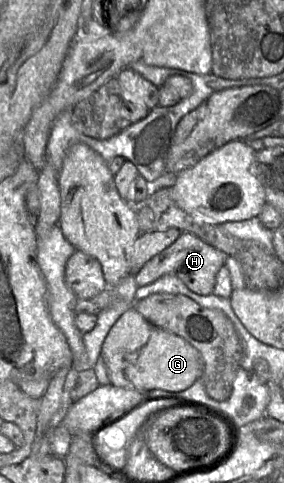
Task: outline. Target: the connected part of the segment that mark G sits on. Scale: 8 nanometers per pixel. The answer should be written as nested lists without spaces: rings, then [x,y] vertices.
[[[134,305],[118,318],[108,332],[101,348],[100,358],[107,366],[111,384],[140,392],[154,389],[171,392],[186,390],[202,377],[204,371],[203,359],[193,346],[180,336],[151,324]]]

